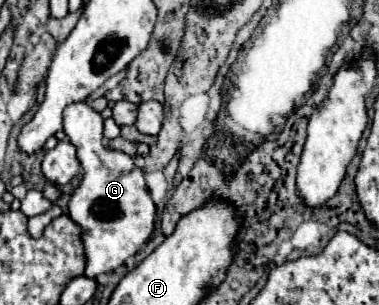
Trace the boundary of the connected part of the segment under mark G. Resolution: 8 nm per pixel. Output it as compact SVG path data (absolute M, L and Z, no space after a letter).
M86 101L68 105L64 111L64 133L70 139L70 143L76 147L76 159L82 167L82 179L78 187L74 189L70 201L68 201L68 215L74 223L80 225L80 237L84 245L84 257L86 257L86 277L98 277L102 273L114 271L120 265L126 263L128 257L132 257L152 235L154 231L154 219L156 219L156 205L152 197L148 195L148 187L144 181L144 171L134 163L134 159L122 151L114 151L104 143L102 137L102 117L90 109Z

